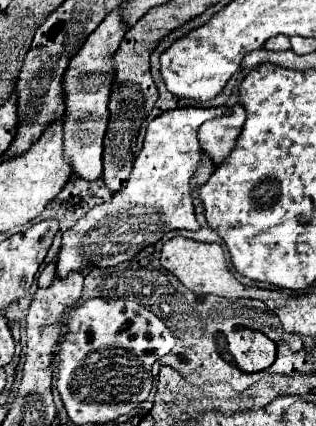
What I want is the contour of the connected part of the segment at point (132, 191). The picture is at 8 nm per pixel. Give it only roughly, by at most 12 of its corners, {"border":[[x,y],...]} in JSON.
{"border":[[227,106],[147,126],[125,190],[63,234],[57,278],[199,230],[197,132]]}

